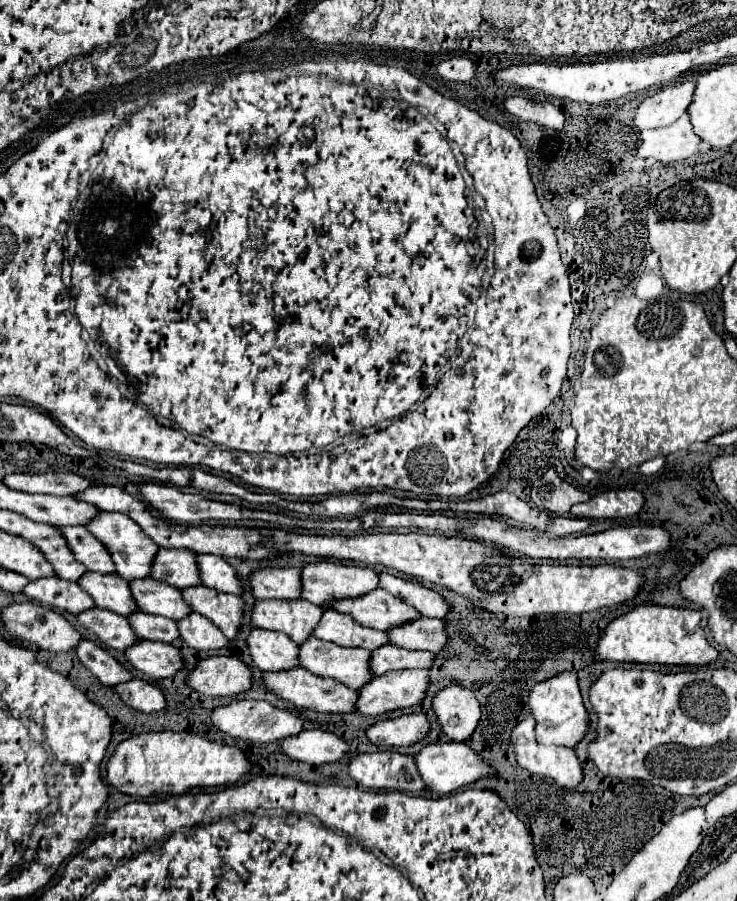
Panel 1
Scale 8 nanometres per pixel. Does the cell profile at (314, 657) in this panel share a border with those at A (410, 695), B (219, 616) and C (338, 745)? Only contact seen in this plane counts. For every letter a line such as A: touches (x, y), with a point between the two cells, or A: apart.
A: touches (367, 683)
B: apart
C: apart

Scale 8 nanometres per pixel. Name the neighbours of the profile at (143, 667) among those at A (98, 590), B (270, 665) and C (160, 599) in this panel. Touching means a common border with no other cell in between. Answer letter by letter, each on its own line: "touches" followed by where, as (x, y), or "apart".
A: apart
B: apart
C: apart

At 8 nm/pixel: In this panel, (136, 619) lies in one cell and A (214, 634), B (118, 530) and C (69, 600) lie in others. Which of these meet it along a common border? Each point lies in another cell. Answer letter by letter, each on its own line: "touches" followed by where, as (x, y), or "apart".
A: touches (178, 628)
B: apart
C: apart

